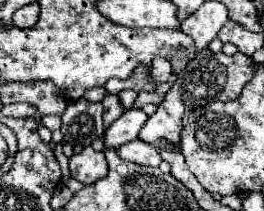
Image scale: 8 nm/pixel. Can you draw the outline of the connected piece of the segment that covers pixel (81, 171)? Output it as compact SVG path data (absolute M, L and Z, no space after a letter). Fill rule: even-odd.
M84 147L80 153L74 153L70 157L70 171L80 183L92 185L108 175L108 165L100 151L94 151L92 147Z

